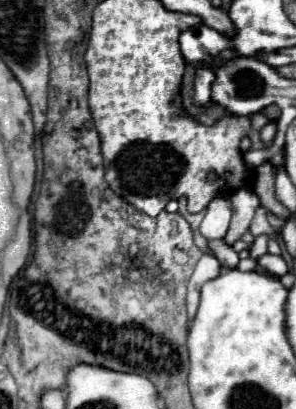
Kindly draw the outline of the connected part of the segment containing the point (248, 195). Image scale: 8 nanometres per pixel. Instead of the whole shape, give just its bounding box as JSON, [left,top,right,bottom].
[225,189,261,245]

